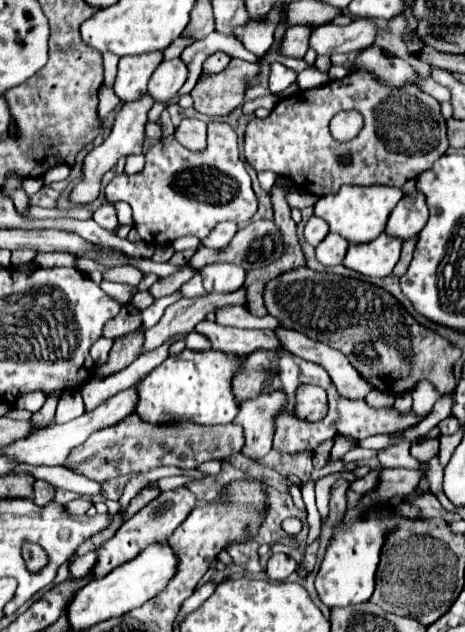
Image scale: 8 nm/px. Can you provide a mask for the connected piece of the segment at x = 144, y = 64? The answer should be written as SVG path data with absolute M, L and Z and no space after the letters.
M144 53L142 57L122 57L118 63L118 75L114 93L122 103L138 101L146 95L146 85L154 69L160 65L162 53Z

